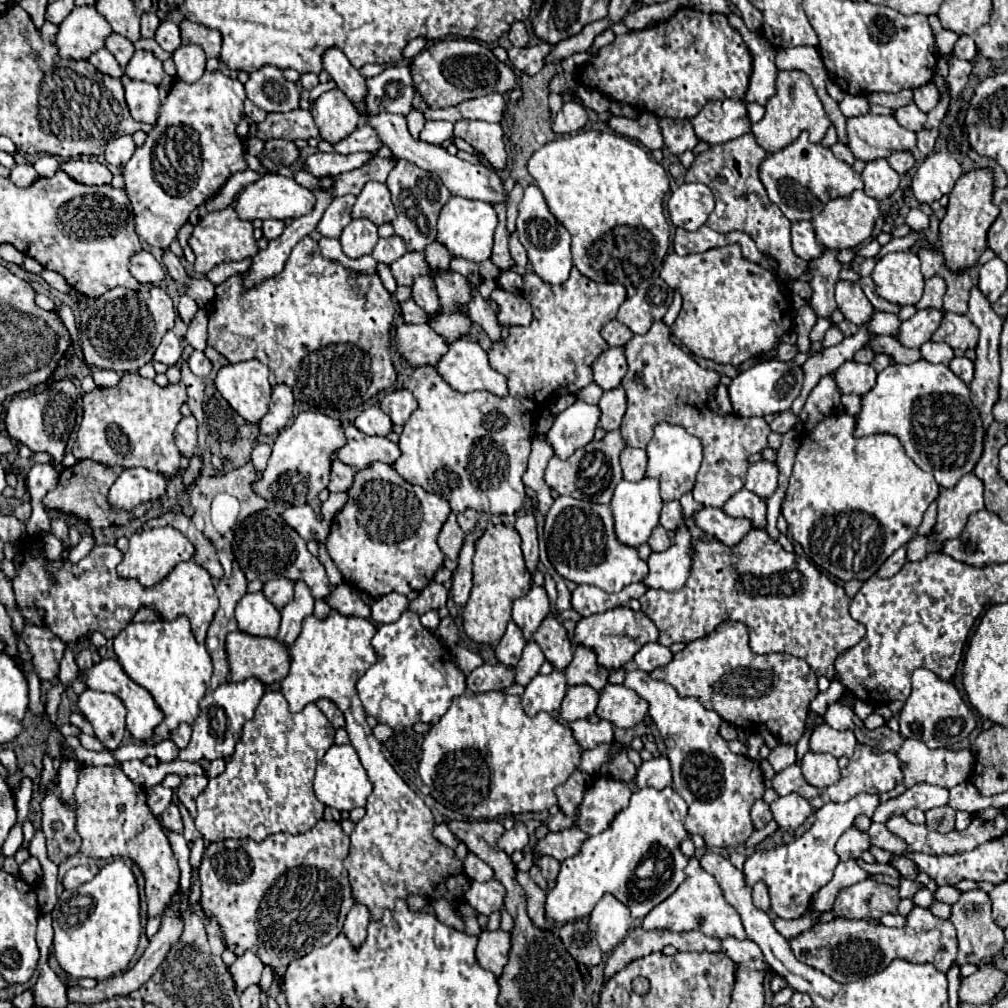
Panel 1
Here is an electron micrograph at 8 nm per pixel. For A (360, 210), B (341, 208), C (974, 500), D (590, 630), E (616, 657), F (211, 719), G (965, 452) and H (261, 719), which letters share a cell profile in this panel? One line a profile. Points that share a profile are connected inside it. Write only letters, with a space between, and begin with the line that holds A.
A
B
C
D E
F
G
H

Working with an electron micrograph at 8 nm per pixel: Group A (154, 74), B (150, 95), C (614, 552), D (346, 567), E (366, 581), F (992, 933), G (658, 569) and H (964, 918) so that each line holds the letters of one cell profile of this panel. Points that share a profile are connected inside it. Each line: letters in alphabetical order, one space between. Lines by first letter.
A
B
C
D E
F H
G

